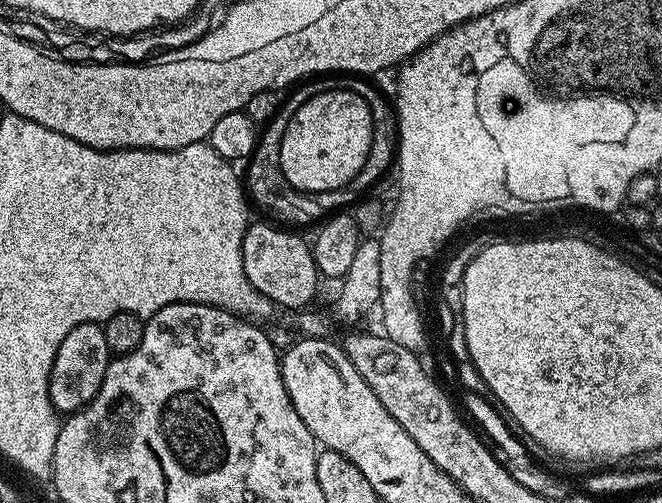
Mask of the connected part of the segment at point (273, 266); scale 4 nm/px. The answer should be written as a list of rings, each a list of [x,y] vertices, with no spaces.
[[[249,223],[242,238],[242,266],[252,289],[262,293],[273,305],[304,310],[316,296],[318,273],[309,241],[295,234],[275,223]]]

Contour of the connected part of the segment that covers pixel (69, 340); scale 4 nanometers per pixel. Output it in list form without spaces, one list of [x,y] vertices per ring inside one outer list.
[[[79,324],[70,330],[70,334],[66,334],[66,338],[62,338],[62,346],[58,346],[48,379],[48,397],[57,413],[79,412],[96,397],[102,386],[102,378],[106,378],[109,359],[106,334],[99,324]]]

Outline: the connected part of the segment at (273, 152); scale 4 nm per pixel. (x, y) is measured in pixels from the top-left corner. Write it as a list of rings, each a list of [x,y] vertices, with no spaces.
[[[257,137],[255,150],[247,163],[248,172],[244,174],[244,184],[253,205],[262,204],[270,214],[278,216],[278,224],[299,228],[312,222],[317,223],[325,216],[339,211],[342,206],[353,205],[359,201],[362,192],[358,188],[346,186],[338,190],[322,191],[312,195],[300,192],[286,180],[281,170],[281,148],[282,140],[272,140],[272,144],[264,144],[264,139]]]

